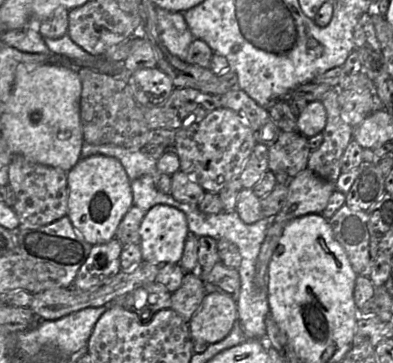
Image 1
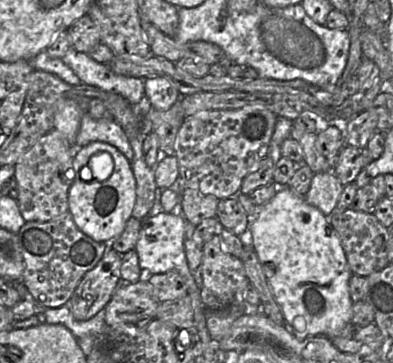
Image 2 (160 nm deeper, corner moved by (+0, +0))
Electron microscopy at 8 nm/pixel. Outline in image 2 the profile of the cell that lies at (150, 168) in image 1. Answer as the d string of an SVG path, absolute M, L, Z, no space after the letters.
M88 113L82 116L74 147L81 148L95 141L116 147L129 160L132 168L133 149L125 132L111 115L101 119L94 119Z

